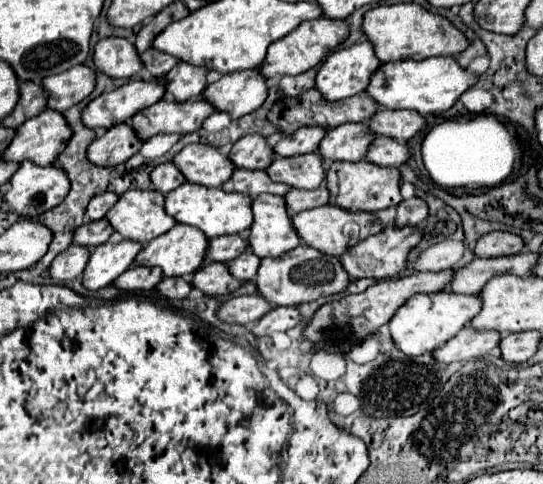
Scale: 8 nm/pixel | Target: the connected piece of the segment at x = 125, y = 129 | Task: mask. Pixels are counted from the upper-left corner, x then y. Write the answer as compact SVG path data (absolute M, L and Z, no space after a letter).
M116 124L90 144L88 158L98 166L116 166L132 158L140 148L142 140L130 124Z

